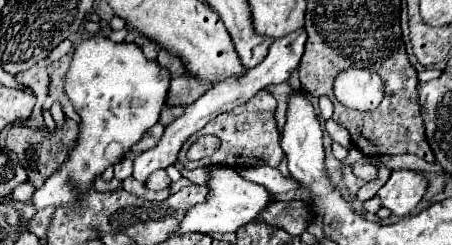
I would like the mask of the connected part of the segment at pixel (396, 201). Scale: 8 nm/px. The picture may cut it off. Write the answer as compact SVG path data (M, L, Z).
M392 170L388 182L380 188L378 196L382 206L394 216L408 216L422 200L428 188L428 180L420 172L412 170Z

